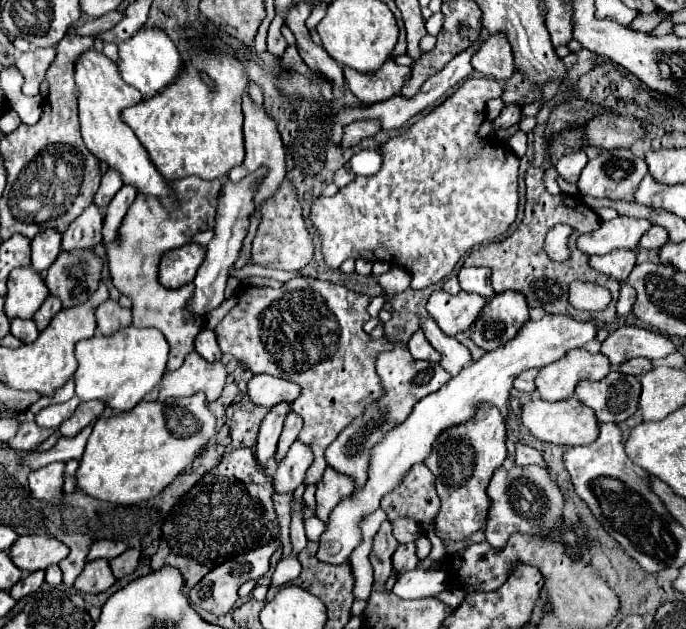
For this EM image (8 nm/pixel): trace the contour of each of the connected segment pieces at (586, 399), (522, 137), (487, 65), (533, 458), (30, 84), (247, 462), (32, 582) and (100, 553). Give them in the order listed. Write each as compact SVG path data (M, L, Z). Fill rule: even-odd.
M610 372L598 382L578 382L576 398L594 410L598 422L620 424L638 408L640 382L634 376Z
M517 131L509 140L508 147L518 157L522 157L527 152L527 135L522 131Z
M488 34L472 56L472 66L480 74L492 76L496 80L510 78L516 68L506 34Z
M516 444L516 464L522 466L522 464L538 464L538 466L544 466L546 468L546 462L542 458L542 454L526 444Z
M34 48L18 56L14 66L24 76L24 86L22 86L24 96L38 96L40 92L38 88L40 88L40 82L44 80L46 66L50 66L50 62L54 60L54 54L56 54L54 48Z
M250 448L226 454L226 458L174 506L174 510L184 510L188 518L162 526L160 550L152 556L152 570L162 570L166 564L174 566L180 570L186 586L192 588L214 566L226 562L226 558L234 558L254 546L264 546L270 538L278 536L272 494L272 478L254 462Z
M38 570L38 572L30 572L30 574L24 574L16 586L12 586L10 590L10 596L14 596L16 600L24 598L26 594L30 592L36 592L44 582L44 570Z
M98 540L98 542L94 542L94 548L90 548L88 560L96 560L96 558L112 560L126 550L128 550L128 544L122 540Z

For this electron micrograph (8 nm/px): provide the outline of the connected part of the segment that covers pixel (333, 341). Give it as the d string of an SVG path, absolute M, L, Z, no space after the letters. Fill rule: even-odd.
M298 276L284 282L280 288L250 286L248 290L240 290L238 304L224 316L224 320L214 330L218 336L220 350L224 354L232 354L236 360L248 366L254 374L270 374L270 376L286 378L300 384L302 396L296 400L296 404L292 404L292 410L304 418L304 428L298 440L310 446L314 454L314 462L306 472L304 486L320 482L328 466L324 460L324 450L334 442L340 430L350 424L350 420L362 414L362 406L366 406L366 402L372 402L374 398L382 396L382 386L374 370L374 360L376 360L376 354L382 350L388 350L390 344L386 338L370 340L368 334L362 330L362 326L370 318L366 312L368 302L370 302L370 296L356 294L348 290L346 286Z

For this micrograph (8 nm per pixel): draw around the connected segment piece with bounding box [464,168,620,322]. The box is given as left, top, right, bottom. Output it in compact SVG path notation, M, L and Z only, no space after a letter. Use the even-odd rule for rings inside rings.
M528 168L524 182L526 182L526 214L524 220L518 224L518 228L504 240L500 242L492 242L492 244L482 244L478 248L474 248L466 260L464 266L488 266L492 270L492 286L496 292L506 292L506 290L516 290L522 292L526 296L528 306L542 306L548 314L570 314L582 320L602 320L602 322L614 322L616 318L616 300L618 300L618 290L620 284L618 280L600 274L596 270L592 270L588 266L588 256L582 254L576 248L576 238L580 234L592 232L600 226L600 218L594 214L592 208L588 208L578 196L568 196L568 204L566 204L566 196L558 194L552 196L546 192L544 184L542 184L542 174L544 168ZM556 224L568 224L572 226L572 234L568 238L568 250L570 250L570 258L564 262L554 262L546 250L544 250L544 238L548 234L548 230ZM572 280L586 280L586 282L596 282L604 288L610 290L612 294L612 302L608 304L606 310L600 312L586 312L586 310L578 310L568 302L568 284Z

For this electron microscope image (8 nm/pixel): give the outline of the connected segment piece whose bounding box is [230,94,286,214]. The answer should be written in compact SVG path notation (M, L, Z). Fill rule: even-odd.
M248 94L242 96L242 110L244 110L244 148L246 148L246 158L240 166L234 166L230 170L230 180L232 182L240 182L242 178L246 178L248 174L256 172L258 168L266 168L266 174L262 176L262 182L258 184L256 192L254 192L254 204L256 204L256 214L260 212L260 208L264 206L266 200L270 200L276 190L280 188L280 184L286 178L286 162L284 162L284 148L282 148L282 140L280 134L276 130L276 122L264 112L264 108L256 108L252 104L252 100L248 98Z

